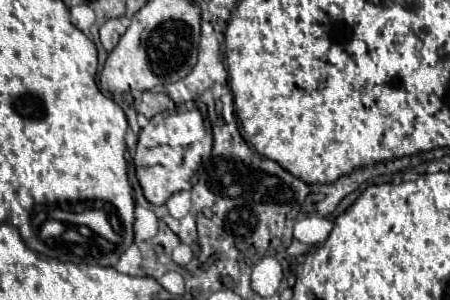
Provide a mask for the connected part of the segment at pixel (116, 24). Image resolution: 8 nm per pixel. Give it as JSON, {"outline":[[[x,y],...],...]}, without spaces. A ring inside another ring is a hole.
{"outline":[[[110,18],[110,20],[106,20],[104,24],[102,24],[102,28],[100,28],[100,40],[102,40],[102,46],[110,52],[116,44],[118,44],[118,40],[120,40],[120,36],[126,32],[126,28],[124,28],[124,24],[120,22],[120,18]]]}

